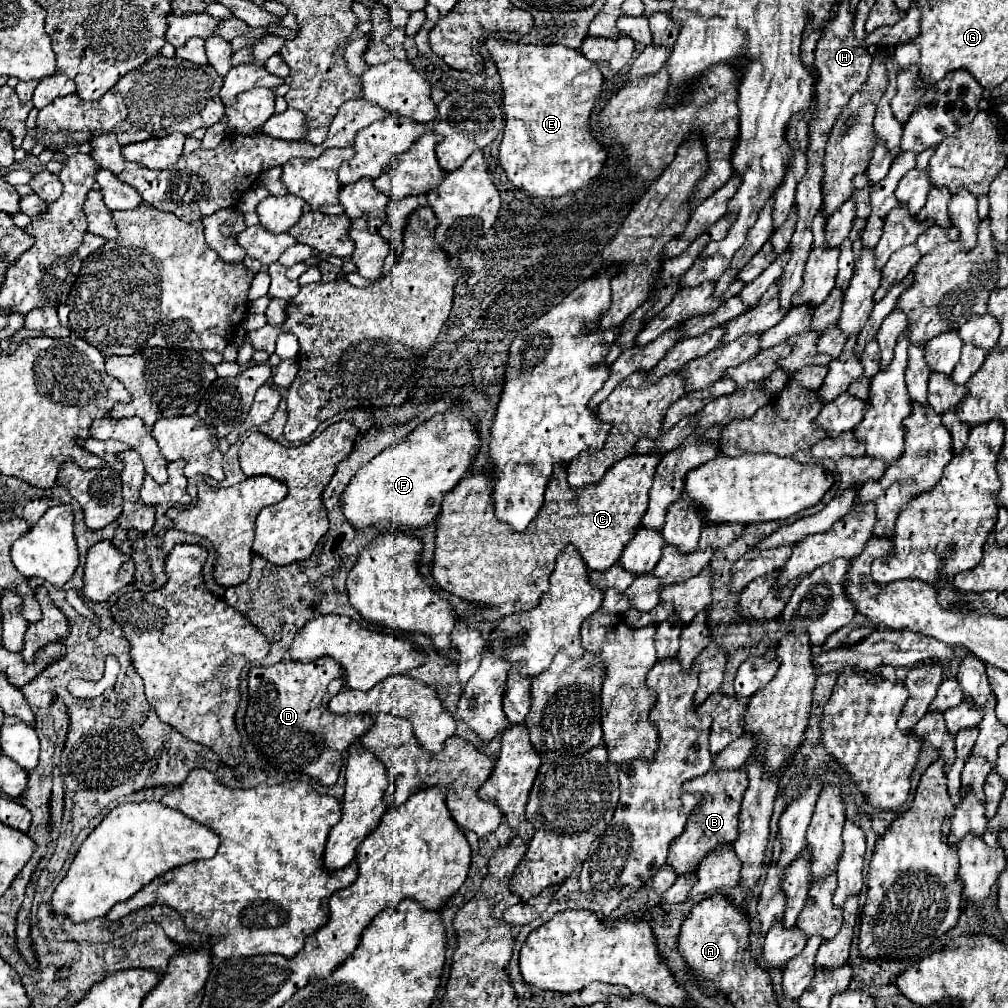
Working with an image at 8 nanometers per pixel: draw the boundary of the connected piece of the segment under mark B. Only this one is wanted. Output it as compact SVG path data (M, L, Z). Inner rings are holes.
M710 769L708 773L694 777L682 785L684 791L700 795L700 805L692 811L684 827L684 833L678 839L674 839L674 843L670 845L668 863L674 867L678 875L684 875L686 871L696 871L698 863L718 845L734 843L734 839L738 837L740 801L746 787L748 787L748 775L744 769L730 769L730 771Z

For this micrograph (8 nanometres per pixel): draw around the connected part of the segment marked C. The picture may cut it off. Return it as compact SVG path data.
M658 453L628 455L626 459L612 465L598 483L592 483L580 489L572 489L568 485L566 465L558 465L554 469L552 483L548 483L546 499L540 513L522 533L510 531L508 523L496 519L492 499L492 489L494 489L492 475L490 473L464 475L460 483L450 493L444 495L442 511L438 515L436 551L434 551L434 565L432 565L432 575L436 583L452 595L464 597L468 601L480 601L486 607L482 611L482 619L496 621L510 613L522 613L522 611L534 609L540 603L540 597L548 589L548 577L554 569L556 557L570 543L576 545L576 549L589 570L610 569L612 563L620 559L624 547L630 543L630 539L636 535L640 527L642 515L646 513L646 507L648 507L648 491L652 489L652 479L654 479L658 463L660 463Z

